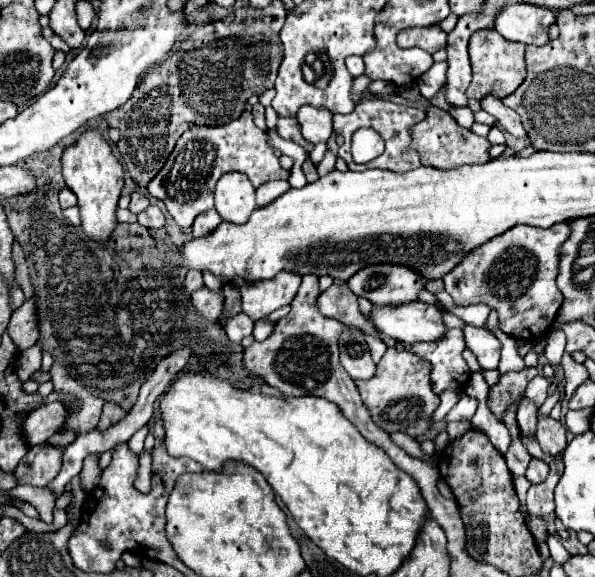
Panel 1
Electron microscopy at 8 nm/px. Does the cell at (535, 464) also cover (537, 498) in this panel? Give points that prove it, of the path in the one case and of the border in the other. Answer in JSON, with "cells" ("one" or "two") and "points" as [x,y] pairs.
{"cells":"two","points":[[532,484],[538,484],[546,480],[546,477],[549,473],[549,464]]}

